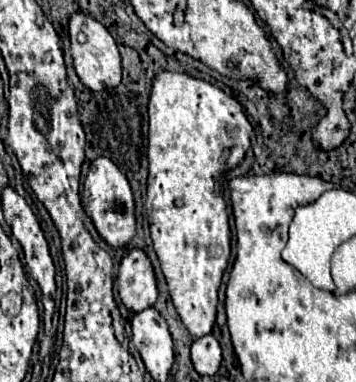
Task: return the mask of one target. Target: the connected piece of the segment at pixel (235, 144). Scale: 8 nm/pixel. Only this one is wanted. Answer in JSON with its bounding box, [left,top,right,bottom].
[146,71,252,337]

